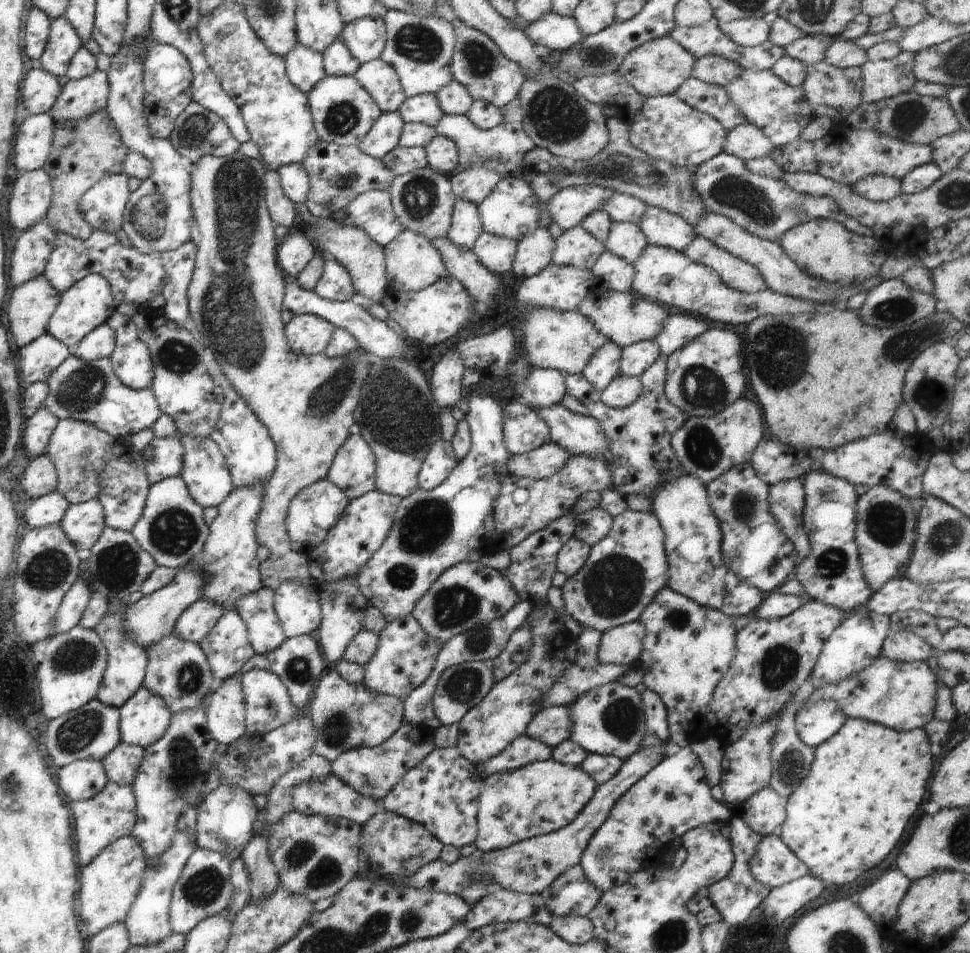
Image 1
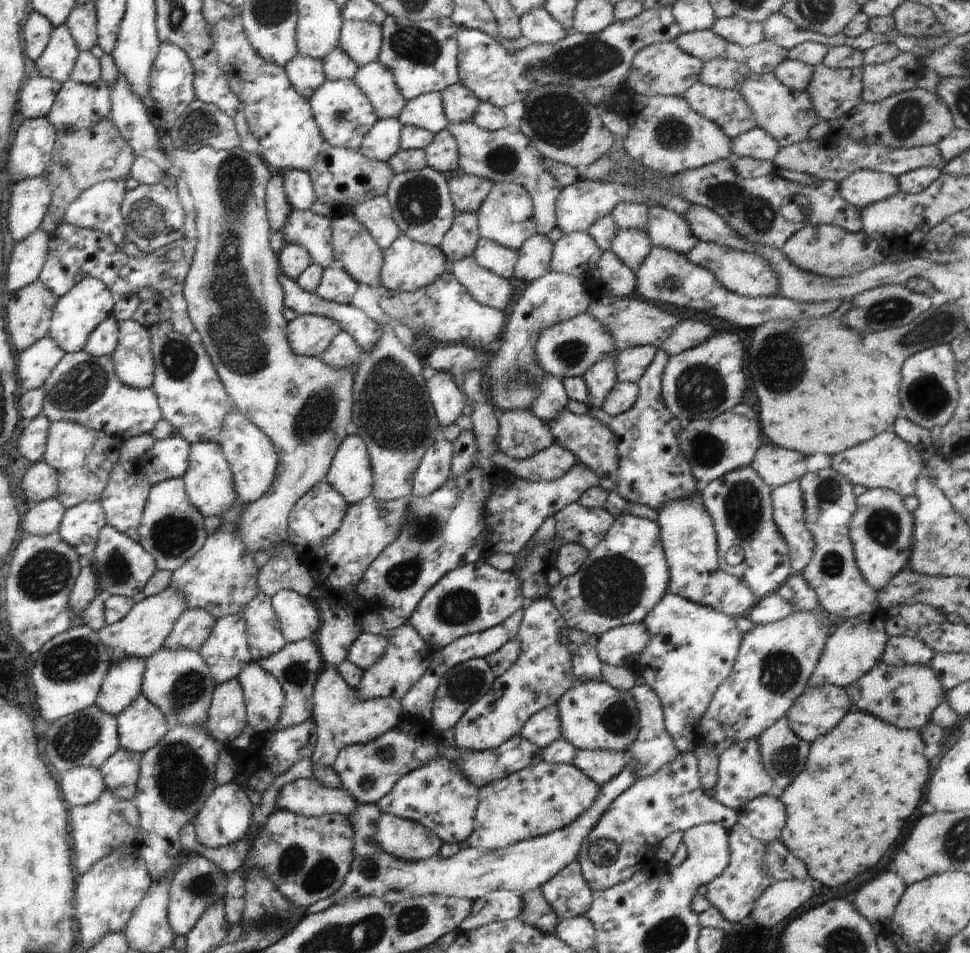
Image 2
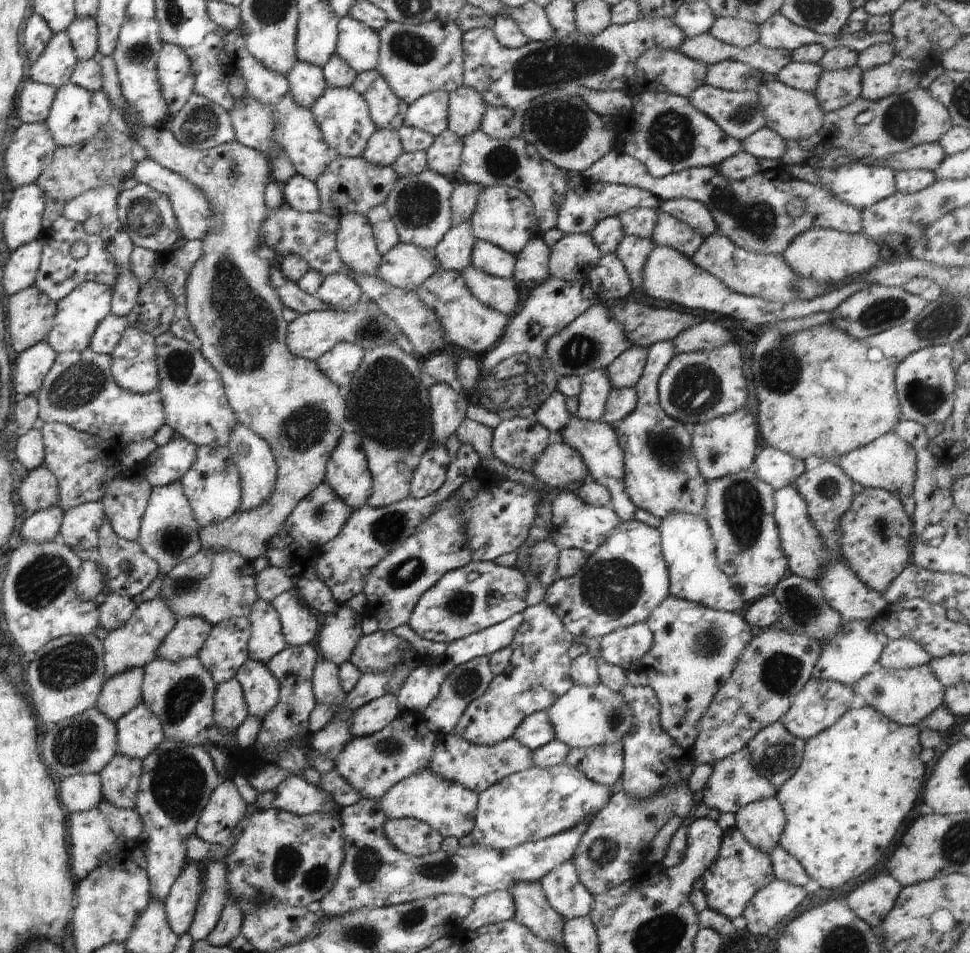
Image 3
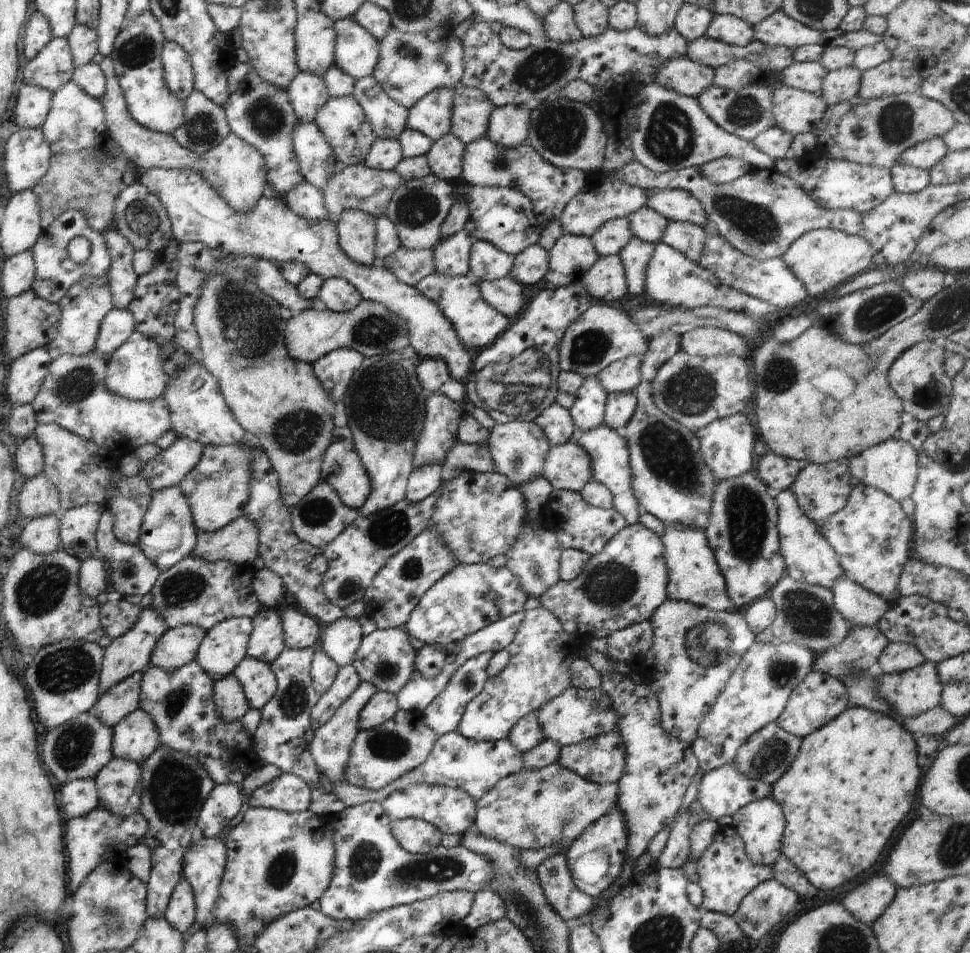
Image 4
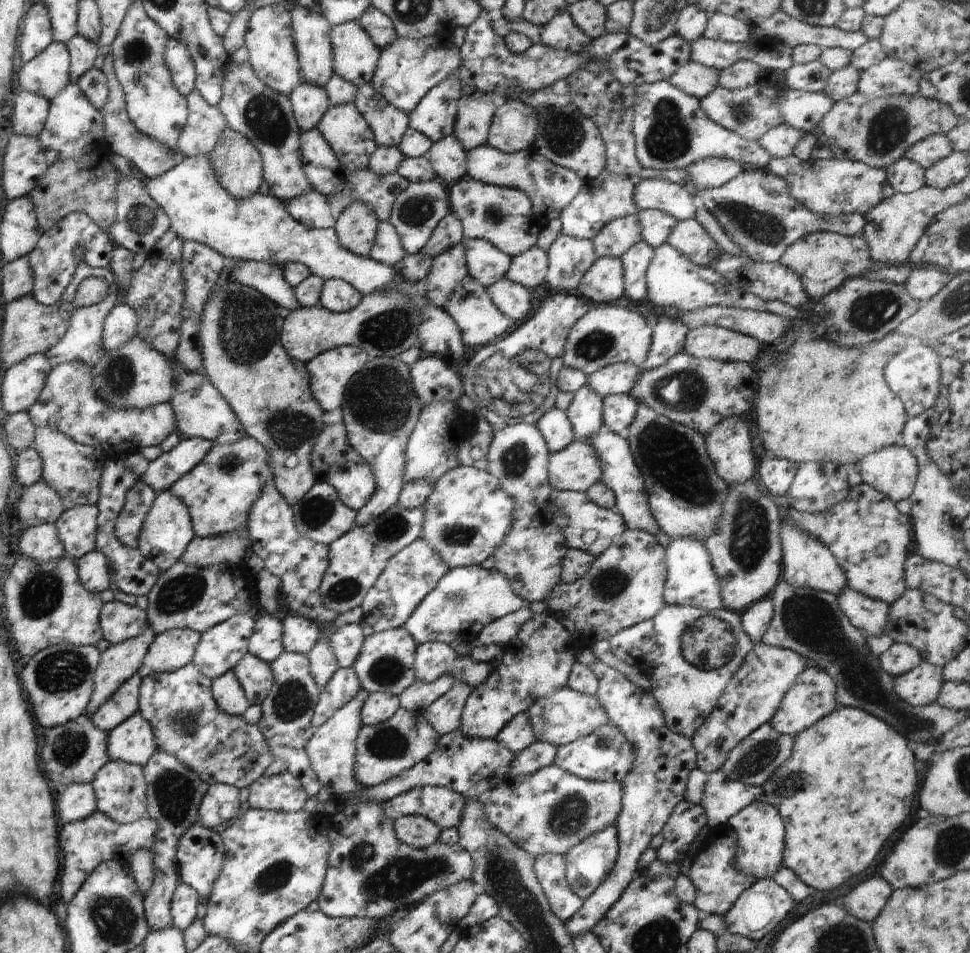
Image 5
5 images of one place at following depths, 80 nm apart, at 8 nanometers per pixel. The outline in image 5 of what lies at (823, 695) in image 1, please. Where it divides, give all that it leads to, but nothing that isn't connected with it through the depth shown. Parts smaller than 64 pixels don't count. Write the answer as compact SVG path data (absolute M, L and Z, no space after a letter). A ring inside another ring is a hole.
M922 662L911 671L894 677L894 688L909 705L921 707L937 702L943 681L943 667Z

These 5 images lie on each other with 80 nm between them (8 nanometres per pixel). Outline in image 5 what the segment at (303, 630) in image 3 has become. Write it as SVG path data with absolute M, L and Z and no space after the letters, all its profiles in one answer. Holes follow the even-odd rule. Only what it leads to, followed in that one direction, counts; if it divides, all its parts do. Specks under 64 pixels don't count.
M290 612L283 620L283 647L286 652L307 655L321 637L322 627L302 615Z

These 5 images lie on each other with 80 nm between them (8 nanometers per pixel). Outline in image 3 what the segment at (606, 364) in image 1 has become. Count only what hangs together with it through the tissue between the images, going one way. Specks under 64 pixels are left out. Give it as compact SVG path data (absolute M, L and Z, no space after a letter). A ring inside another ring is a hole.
M595 370L581 377L581 391L577 396L579 407L574 416L592 422L602 420L610 389L613 388L605 370Z

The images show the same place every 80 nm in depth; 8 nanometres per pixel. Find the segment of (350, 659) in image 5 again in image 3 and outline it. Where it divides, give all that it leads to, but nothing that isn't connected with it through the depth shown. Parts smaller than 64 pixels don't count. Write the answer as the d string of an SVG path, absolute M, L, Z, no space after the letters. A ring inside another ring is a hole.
M339 604L339 606L340 608L335 613L325 616L324 624L320 627L319 635L315 643L320 658L333 662L337 667L350 660L358 639L363 635L360 628L362 615L346 607L345 604Z

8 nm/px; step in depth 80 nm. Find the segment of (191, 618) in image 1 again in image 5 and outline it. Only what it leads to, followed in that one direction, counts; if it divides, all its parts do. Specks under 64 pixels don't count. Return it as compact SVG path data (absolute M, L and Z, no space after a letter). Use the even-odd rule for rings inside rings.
M172 629L156 635L144 655L138 674L143 679L156 673L171 673L192 663L201 634L192 629Z

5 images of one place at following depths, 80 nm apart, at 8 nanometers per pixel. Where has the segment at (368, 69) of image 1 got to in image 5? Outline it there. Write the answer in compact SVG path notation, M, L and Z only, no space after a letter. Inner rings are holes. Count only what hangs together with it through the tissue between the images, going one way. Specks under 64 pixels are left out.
M370 83L357 87L355 107L372 129L378 147L397 147L409 127L409 115L392 106Z

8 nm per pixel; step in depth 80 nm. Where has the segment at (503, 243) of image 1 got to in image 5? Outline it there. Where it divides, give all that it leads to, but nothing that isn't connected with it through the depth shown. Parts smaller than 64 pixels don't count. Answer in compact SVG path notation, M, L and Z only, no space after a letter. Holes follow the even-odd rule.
M463 239L468 275L488 288L505 278L511 257L484 239Z

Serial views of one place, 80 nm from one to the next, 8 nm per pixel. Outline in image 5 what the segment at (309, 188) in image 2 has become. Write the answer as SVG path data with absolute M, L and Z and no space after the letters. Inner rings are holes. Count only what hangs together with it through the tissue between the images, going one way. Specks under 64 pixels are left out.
M312 190L284 203L284 205L294 220L308 228L333 228L335 221L330 213L326 197L322 193Z

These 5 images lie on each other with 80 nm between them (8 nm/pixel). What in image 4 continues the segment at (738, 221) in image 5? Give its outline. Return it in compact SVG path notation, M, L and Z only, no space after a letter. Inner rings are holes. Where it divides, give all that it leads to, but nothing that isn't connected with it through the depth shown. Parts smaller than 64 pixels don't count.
M634 160L619 168L617 172L610 177L618 177L620 180L632 186L643 189L680 189L689 192L700 201L707 215L707 220L714 226L718 234L722 235L742 254L761 261L781 258L797 238L800 238L803 234L811 230L834 229L835 231L842 231L849 235L864 236L865 234L864 227L862 226L863 216L859 212L852 209L834 210L822 208L789 176L780 174L774 168L764 170L752 168L746 174L743 174L740 178L732 182L715 185L709 180L706 180L695 167L688 167L680 169L679 171L666 171L665 173L658 174Z

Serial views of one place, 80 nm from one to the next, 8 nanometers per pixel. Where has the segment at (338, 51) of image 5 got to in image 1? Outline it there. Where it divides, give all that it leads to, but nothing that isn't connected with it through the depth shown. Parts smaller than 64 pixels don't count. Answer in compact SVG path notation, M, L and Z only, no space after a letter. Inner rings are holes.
M364 17L344 23L341 32L343 43L361 64L381 58L386 37L385 22L376 17Z

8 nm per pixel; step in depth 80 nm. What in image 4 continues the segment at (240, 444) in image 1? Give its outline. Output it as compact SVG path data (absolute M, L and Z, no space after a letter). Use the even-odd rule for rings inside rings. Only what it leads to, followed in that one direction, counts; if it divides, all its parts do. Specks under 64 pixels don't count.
M248 445L253 450L251 461L251 485L249 499L244 507L245 515L257 526L257 553L264 560L266 569L280 576L286 592L296 600L296 608L315 618L319 623L330 624L345 616L342 609L336 608L327 598L323 589L323 576L328 570L323 549L313 547L300 540L292 530L291 511L283 504L277 472L272 468L267 454L261 446Z

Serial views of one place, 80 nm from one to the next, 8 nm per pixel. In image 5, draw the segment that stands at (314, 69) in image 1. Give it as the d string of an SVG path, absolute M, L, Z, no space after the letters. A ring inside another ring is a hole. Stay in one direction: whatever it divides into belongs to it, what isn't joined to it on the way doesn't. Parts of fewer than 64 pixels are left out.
M301 80L288 97L293 113L302 131L316 129L323 114L331 105L325 87Z

